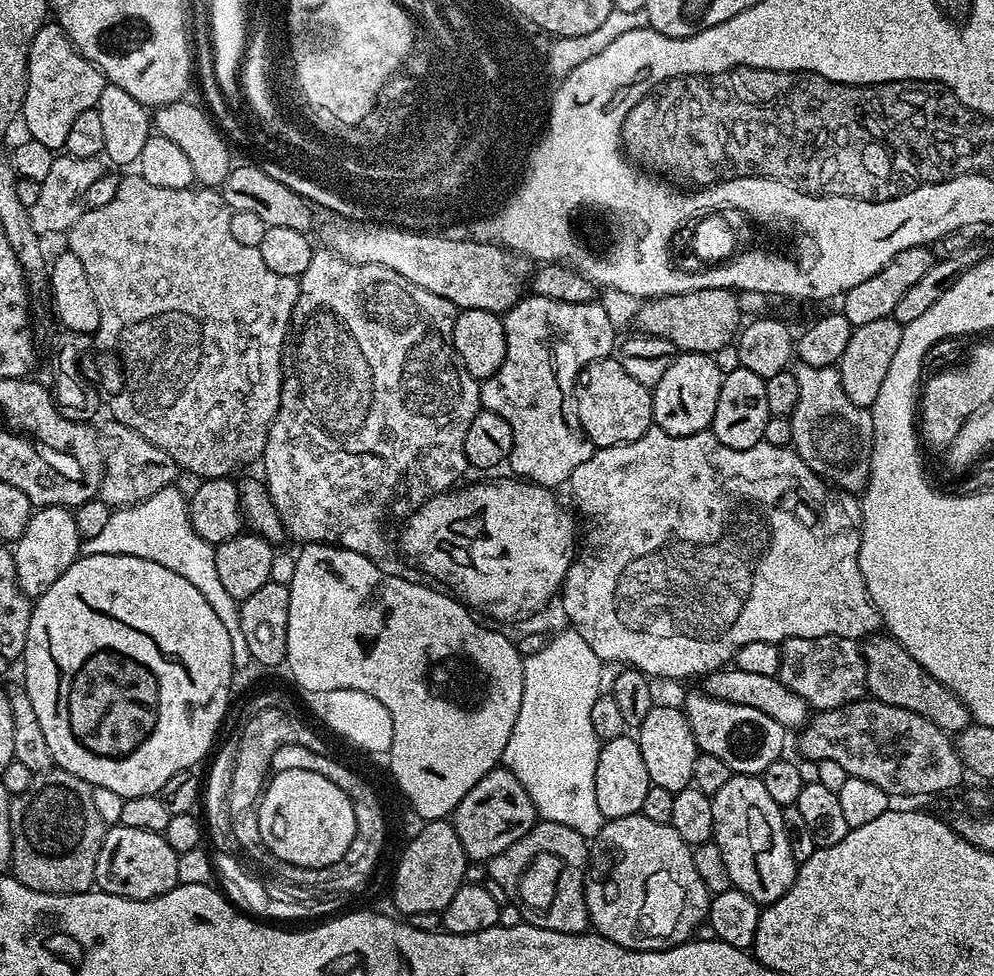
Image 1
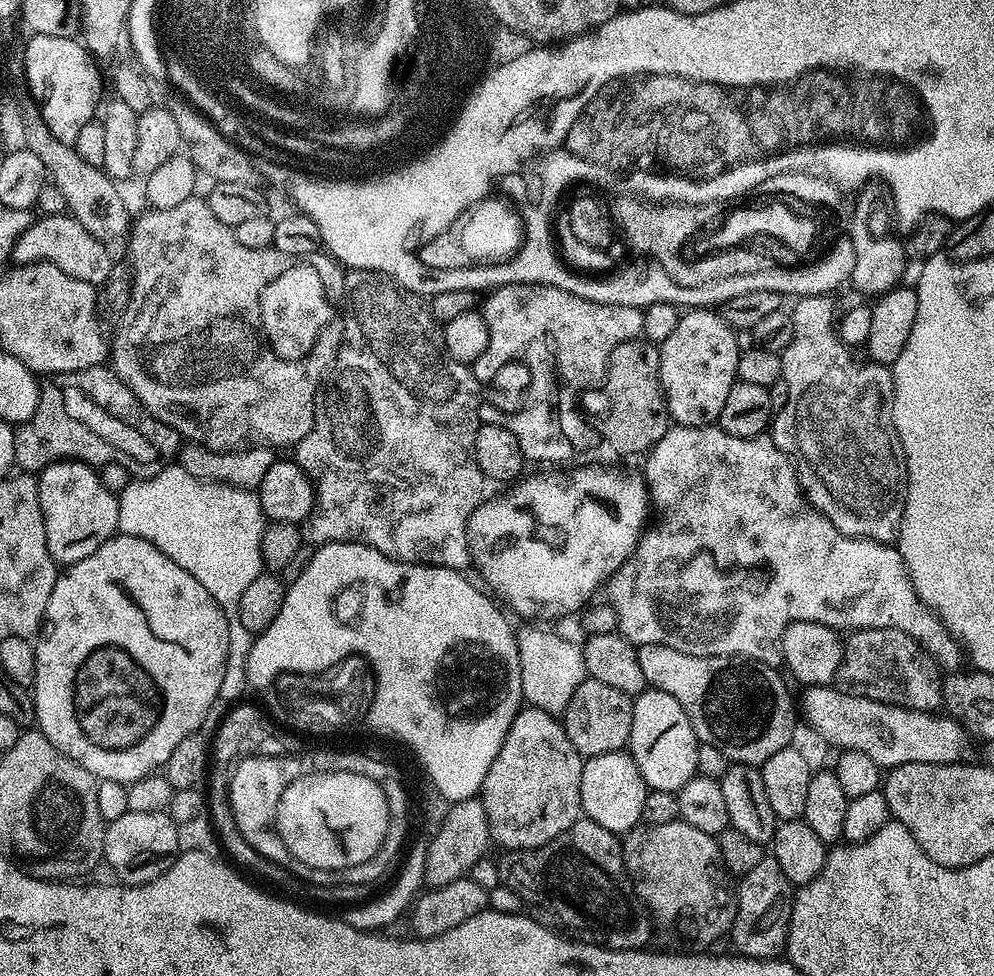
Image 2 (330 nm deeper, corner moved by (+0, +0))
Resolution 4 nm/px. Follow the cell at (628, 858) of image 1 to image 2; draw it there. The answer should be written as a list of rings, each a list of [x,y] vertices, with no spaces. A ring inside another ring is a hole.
[[[678,819],[674,822],[666,822],[666,826],[637,826],[627,833],[622,840],[624,846],[624,865],[628,871],[628,876],[632,880],[632,887],[637,896],[643,900],[645,906],[648,907],[652,914],[655,927],[660,928],[672,940],[677,940],[680,944],[685,944],[685,949],[688,950],[708,950],[715,940],[720,940],[729,935],[732,920],[736,917],[736,897],[734,895],[733,885],[728,885],[730,881],[729,873],[726,871],[724,863],[722,862],[722,854],[720,853],[720,846],[717,837],[706,834],[702,830],[694,830],[694,826],[684,823],[683,820]]]

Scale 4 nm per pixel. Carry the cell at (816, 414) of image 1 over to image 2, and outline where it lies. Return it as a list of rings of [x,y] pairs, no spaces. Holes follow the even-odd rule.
[[[814,294],[813,296],[801,296],[793,303],[796,305],[791,305],[790,311],[792,313],[792,321],[794,322],[794,338],[790,338],[790,346],[784,348],[780,357],[784,367],[782,379],[784,379],[788,387],[788,397],[786,398],[786,406],[779,408],[775,415],[773,415],[770,435],[772,441],[778,446],[778,450],[782,450],[782,454],[786,454],[788,459],[791,460],[792,466],[796,470],[796,476],[800,479],[800,491],[803,492],[805,500],[817,512],[826,517],[836,529],[847,536],[860,536],[863,540],[892,542],[897,539],[900,531],[900,523],[904,517],[904,507],[908,497],[906,454],[902,450],[902,442],[896,429],[896,418],[894,415],[894,372],[891,367],[875,362],[867,362],[868,364],[864,364],[859,368],[852,361],[853,353],[848,345],[840,341],[838,308],[836,312],[836,304],[832,299],[831,295]]]

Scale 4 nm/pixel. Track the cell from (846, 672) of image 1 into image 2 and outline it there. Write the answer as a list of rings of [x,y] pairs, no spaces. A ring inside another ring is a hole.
[[[862,628],[849,636],[852,637],[844,640],[842,662],[834,681],[835,687],[841,692],[858,698],[870,698],[874,702],[893,704],[899,708],[913,708],[919,712],[936,712],[939,704],[941,707],[945,703],[946,680],[942,675],[941,665],[910,634],[902,634],[902,630],[889,628]]]

